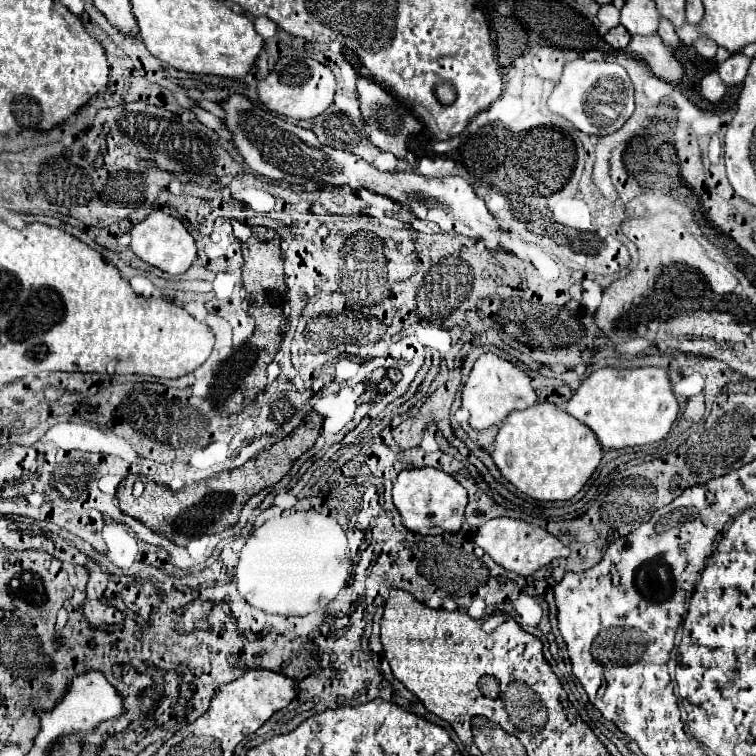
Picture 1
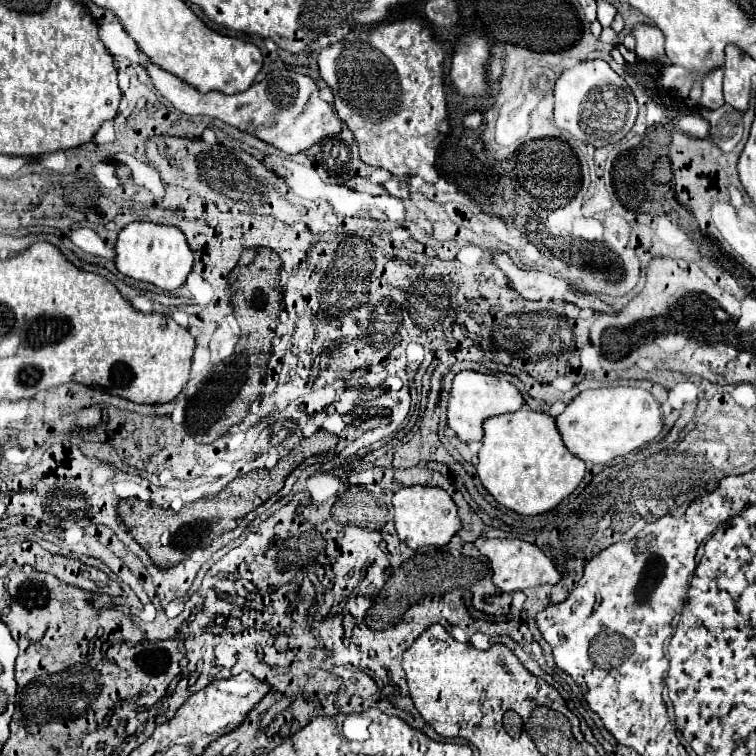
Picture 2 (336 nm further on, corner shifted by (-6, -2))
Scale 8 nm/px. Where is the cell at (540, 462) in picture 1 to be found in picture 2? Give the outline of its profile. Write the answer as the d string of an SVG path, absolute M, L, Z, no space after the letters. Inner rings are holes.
M519 409L515 413L489 417L483 423L483 429L485 429L485 437L483 437L483 447L479 451L477 477L483 481L487 491L497 499L497 503L501 503L503 507L511 511L517 511L521 515L539 515L539 513L551 511L565 497L569 497L585 477L585 461L583 459L579 461L579 457L567 451L563 437L559 435L555 419L547 413Z

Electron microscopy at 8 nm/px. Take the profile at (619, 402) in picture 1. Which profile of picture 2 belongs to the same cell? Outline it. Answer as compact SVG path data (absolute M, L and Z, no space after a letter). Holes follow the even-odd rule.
M605 387L579 393L555 419L567 449L583 461L607 463L655 439L663 429L659 401L641 387Z

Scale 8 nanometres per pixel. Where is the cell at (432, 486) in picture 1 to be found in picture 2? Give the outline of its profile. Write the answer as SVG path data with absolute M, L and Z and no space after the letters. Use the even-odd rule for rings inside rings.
M423 485L401 487L393 495L393 509L395 509L397 535L411 549L419 549L419 547L427 547L427 545L443 547L463 527L463 523L457 515L455 501L441 487L423 487Z

